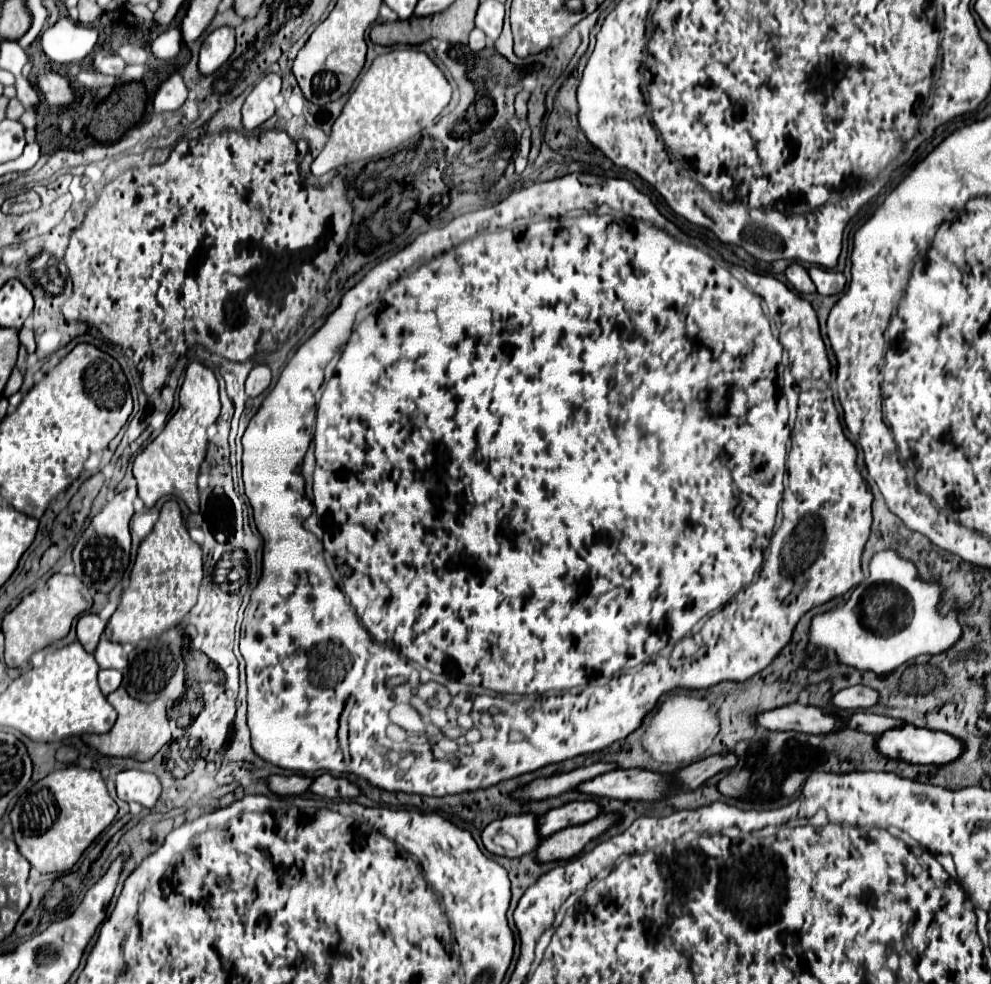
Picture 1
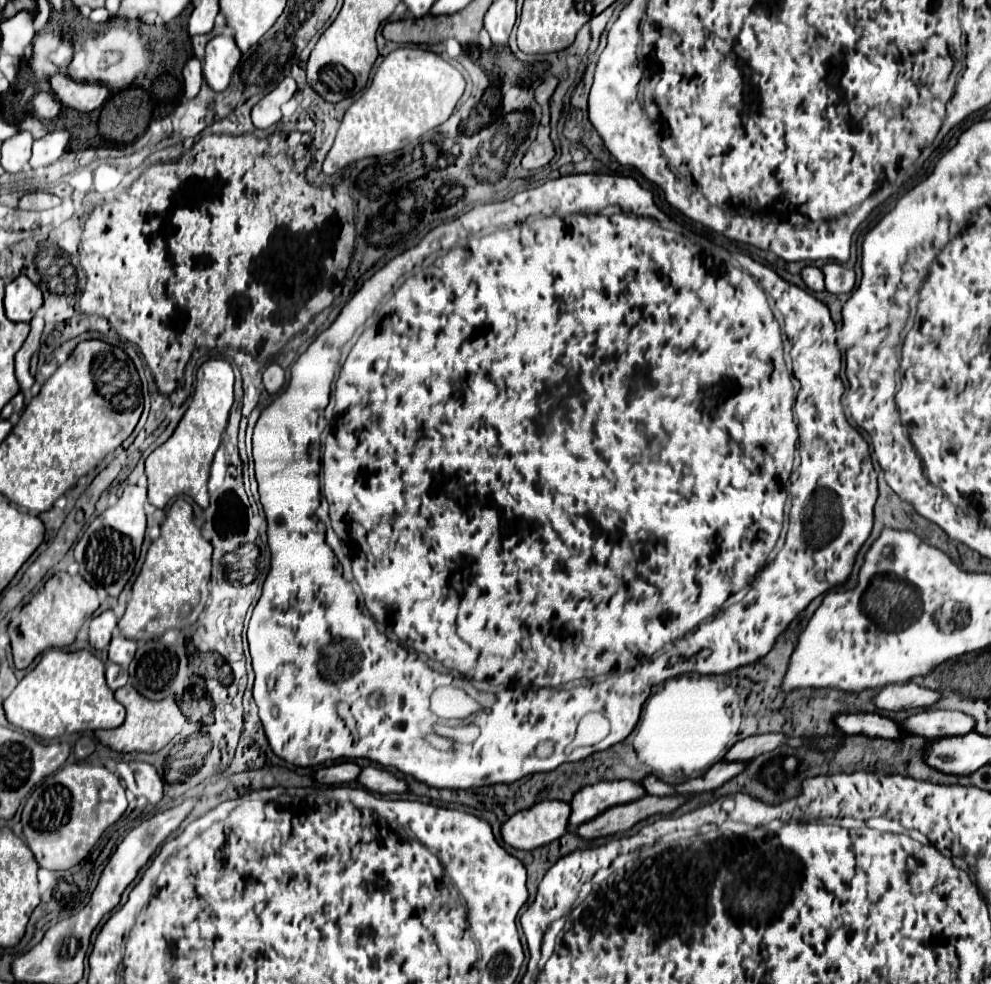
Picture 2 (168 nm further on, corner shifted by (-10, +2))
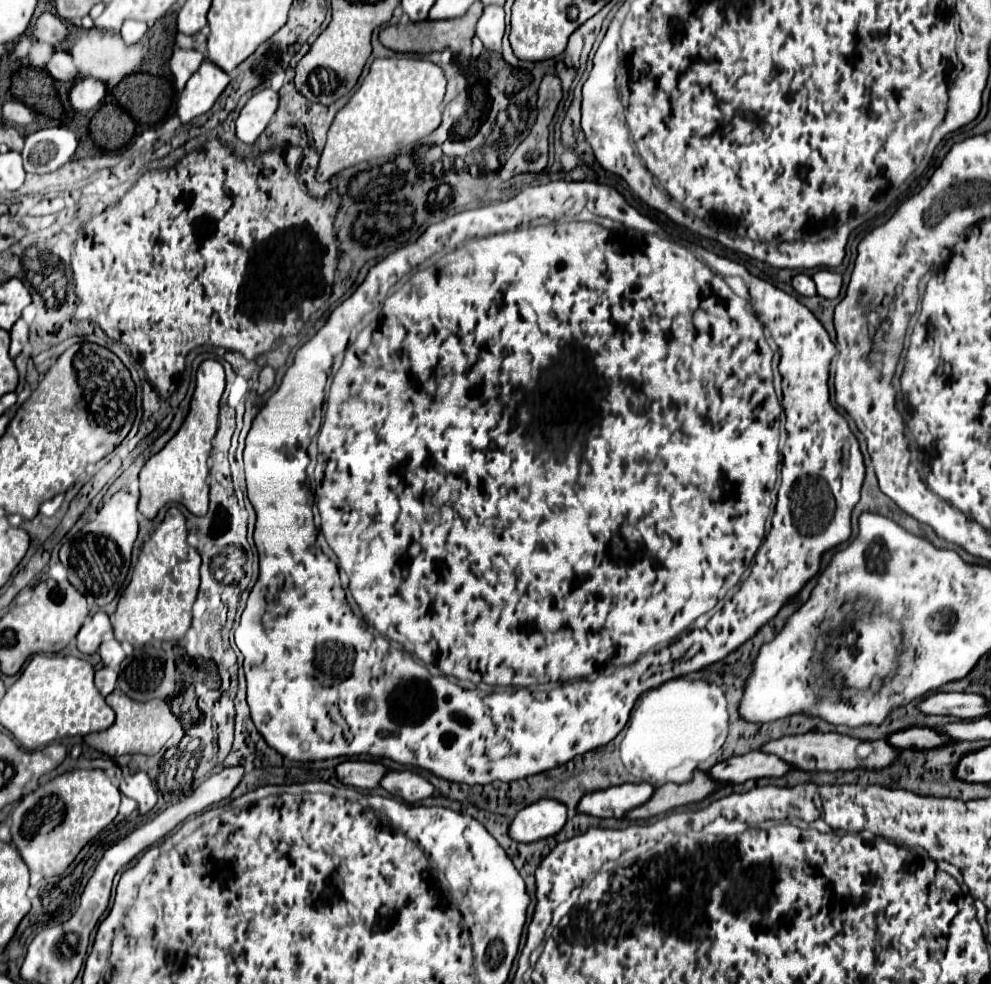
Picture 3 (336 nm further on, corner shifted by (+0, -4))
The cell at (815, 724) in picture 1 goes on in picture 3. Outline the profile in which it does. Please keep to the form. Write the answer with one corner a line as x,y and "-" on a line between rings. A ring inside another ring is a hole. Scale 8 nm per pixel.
911,727
887,735
887,743
895,749
931,749
949,743
949,739
929,727

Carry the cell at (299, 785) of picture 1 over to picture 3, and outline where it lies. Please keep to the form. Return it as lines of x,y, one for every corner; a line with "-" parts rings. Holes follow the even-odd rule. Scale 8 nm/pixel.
343,761
335,767
335,775
343,785
357,789
375,789
379,779
387,773
387,769
379,763
367,761

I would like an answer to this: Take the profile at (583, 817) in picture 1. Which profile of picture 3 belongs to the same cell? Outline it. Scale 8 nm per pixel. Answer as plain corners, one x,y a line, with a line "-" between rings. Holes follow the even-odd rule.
623,783
603,791
593,791
577,803
577,813
593,815
597,819
619,819
633,807
643,805
653,795
653,791
655,789
647,783

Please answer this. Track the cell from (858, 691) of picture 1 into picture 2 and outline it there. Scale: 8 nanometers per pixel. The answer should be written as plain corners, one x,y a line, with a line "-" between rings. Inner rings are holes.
915,683
905,685
887,685
877,697
875,703
879,709
903,711
903,709
929,709
941,699
941,693
917,687

